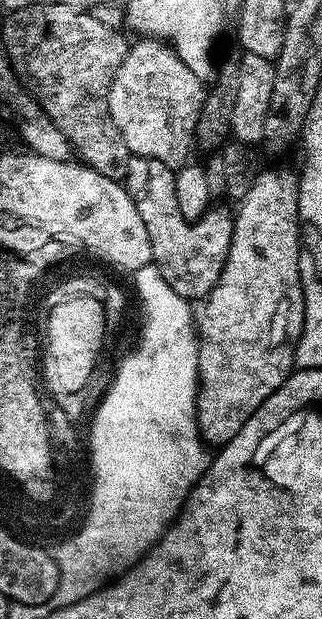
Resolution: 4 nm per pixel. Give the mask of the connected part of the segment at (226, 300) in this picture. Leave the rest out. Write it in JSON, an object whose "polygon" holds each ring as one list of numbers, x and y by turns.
{"polygon":[[264,167,256,176,253,186,249,186,249,194,238,201,233,215,235,225,227,261,219,280,205,298,203,317,197,320,199,397,195,403,195,413,199,435,211,446,229,443,241,426,249,422,261,402,265,402,269,394,283,385,296,367,295,348,303,337,305,302,299,269,301,221,298,175,287,168]]}

